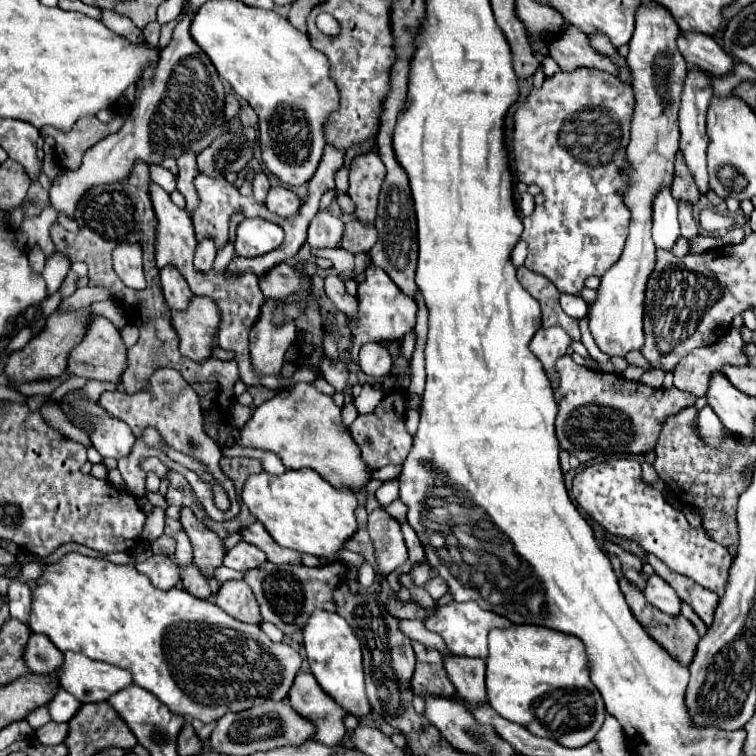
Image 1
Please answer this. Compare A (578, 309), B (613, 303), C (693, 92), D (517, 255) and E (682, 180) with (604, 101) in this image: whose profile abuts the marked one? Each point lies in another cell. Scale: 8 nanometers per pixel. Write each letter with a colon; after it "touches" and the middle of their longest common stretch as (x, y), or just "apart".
A: touches (570, 293)
B: touches (628, 184)
C: apart
D: touches (527, 249)
E: apart

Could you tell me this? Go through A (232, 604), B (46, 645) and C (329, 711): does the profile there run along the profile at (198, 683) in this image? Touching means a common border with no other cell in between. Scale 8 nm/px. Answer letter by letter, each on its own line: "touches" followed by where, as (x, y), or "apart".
A: touches (231, 615)
B: touches (50, 640)
C: touches (292, 684)

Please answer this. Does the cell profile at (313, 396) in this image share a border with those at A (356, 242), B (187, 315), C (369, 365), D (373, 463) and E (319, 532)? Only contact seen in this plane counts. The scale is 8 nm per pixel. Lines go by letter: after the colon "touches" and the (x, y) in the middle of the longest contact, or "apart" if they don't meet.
A: apart
B: apart
C: apart
D: touches (359, 450)
E: touches (322, 477)

